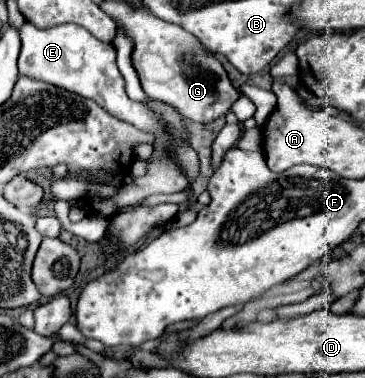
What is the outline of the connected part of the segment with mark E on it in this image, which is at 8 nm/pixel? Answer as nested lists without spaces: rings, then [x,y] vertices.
[[[28,21],[20,27],[22,51],[18,57],[18,69],[22,75],[28,75],[38,81],[52,83],[70,93],[78,93],[94,103],[102,105],[110,115],[138,127],[140,131],[150,131],[154,135],[154,145],[162,139],[164,131],[178,141],[188,141],[190,133],[182,121],[182,115],[166,103],[156,103],[152,99],[132,101],[124,91],[124,79],[116,67],[116,49],[112,43],[104,43],[90,35],[84,27],[64,23],[50,29],[38,29]]]

